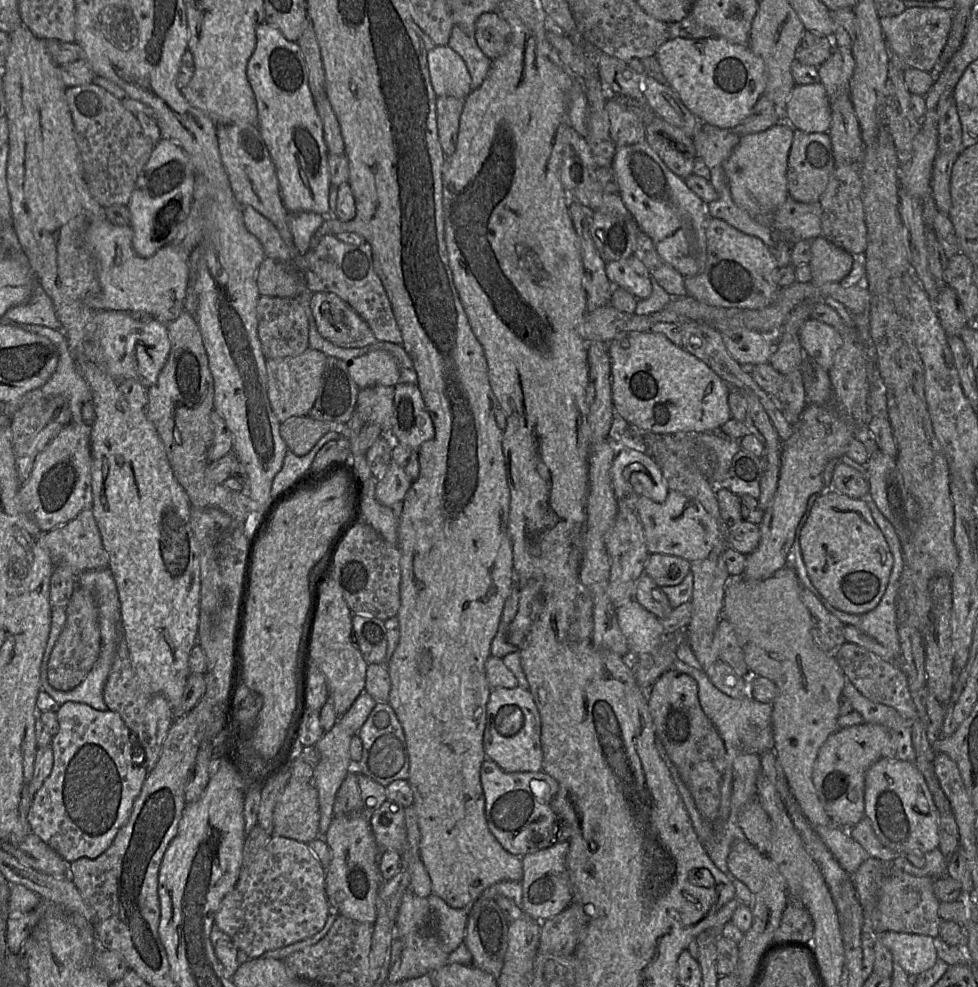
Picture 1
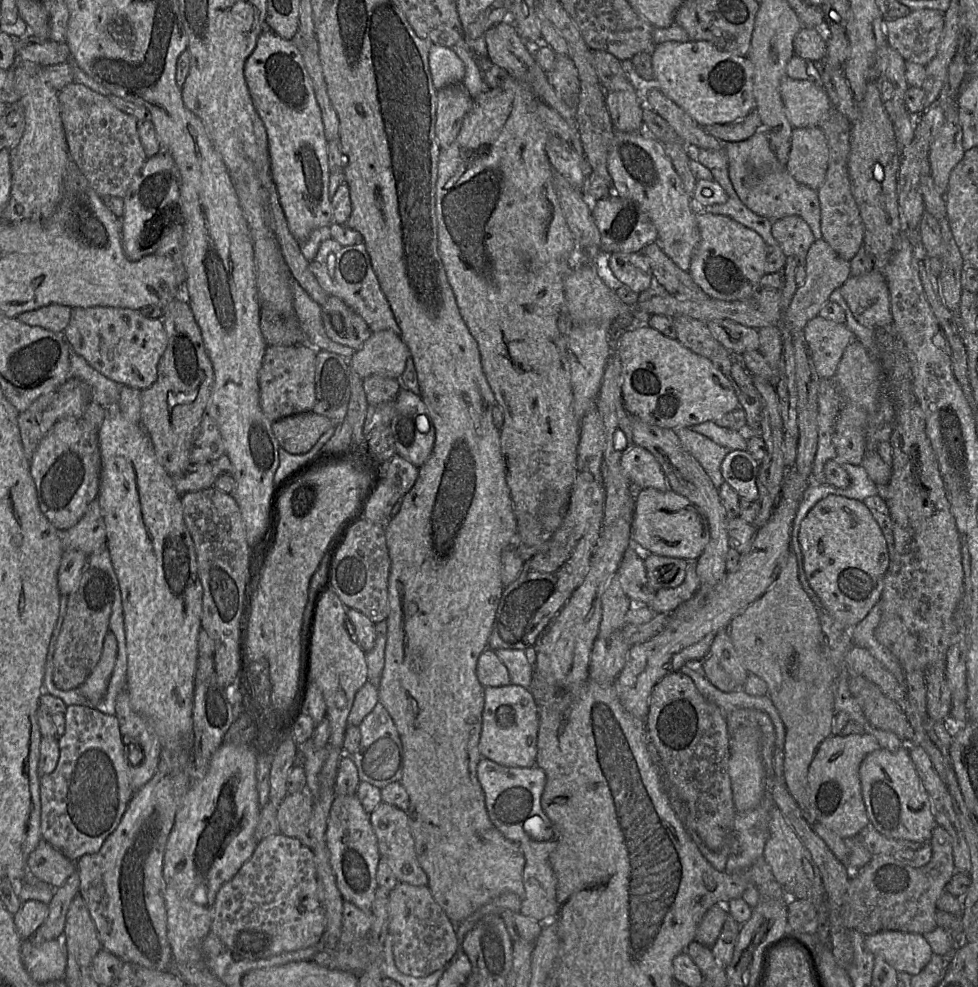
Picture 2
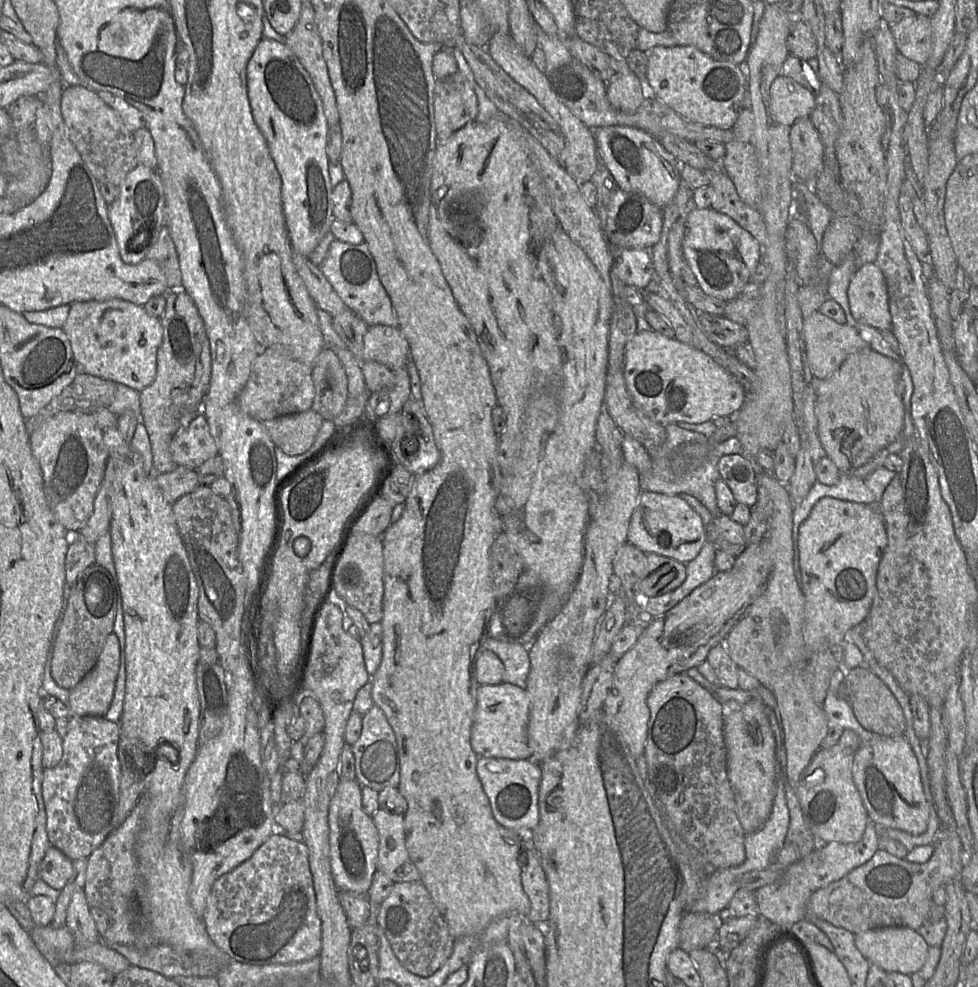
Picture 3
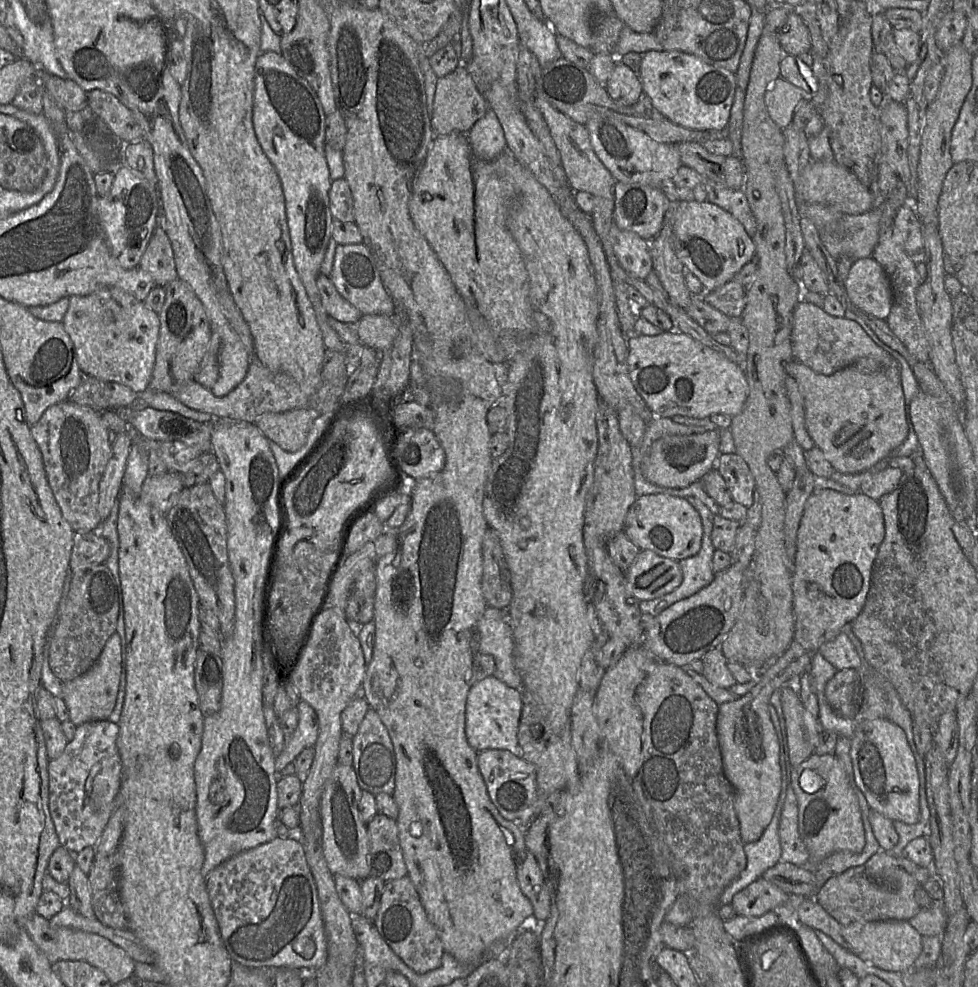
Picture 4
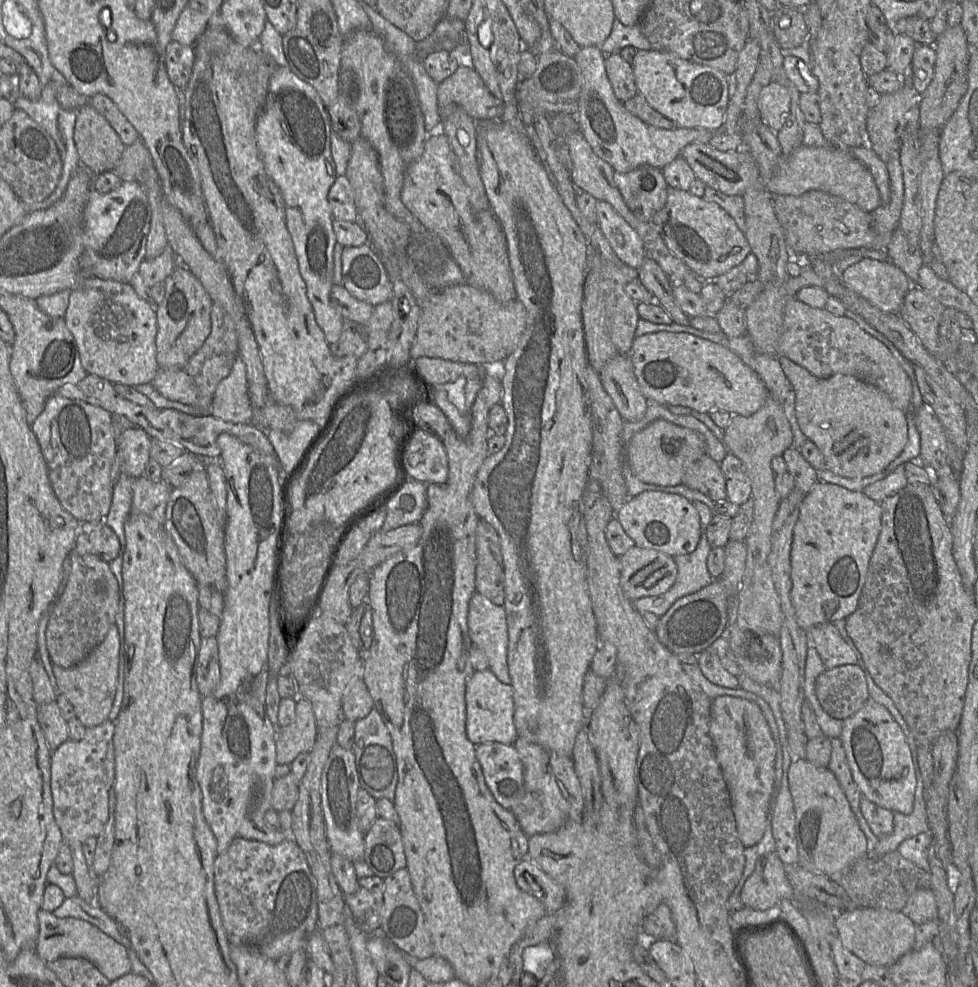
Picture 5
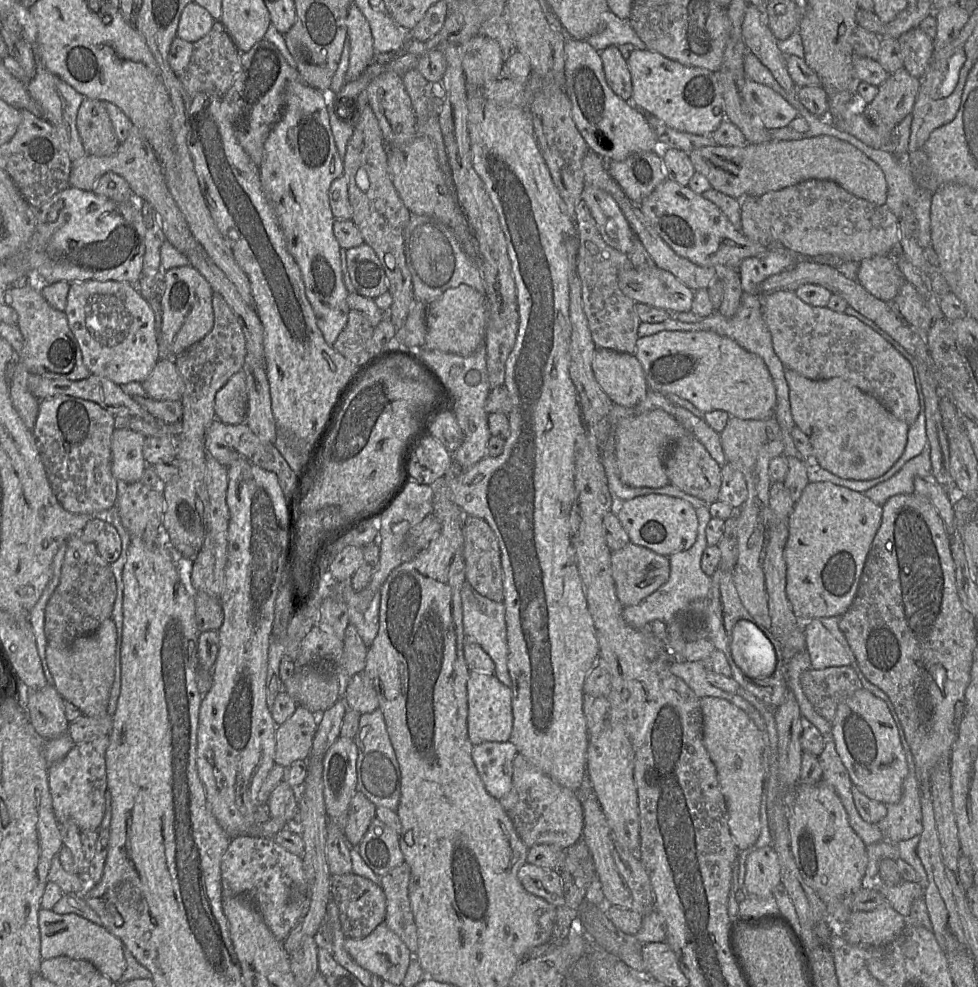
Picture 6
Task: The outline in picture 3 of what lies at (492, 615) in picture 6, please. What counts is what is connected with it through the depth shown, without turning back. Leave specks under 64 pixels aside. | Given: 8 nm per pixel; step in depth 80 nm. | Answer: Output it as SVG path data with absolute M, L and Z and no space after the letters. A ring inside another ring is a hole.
M488 636L483 642L483 648L493 651L503 662L504 682L526 689L531 666L528 646Z

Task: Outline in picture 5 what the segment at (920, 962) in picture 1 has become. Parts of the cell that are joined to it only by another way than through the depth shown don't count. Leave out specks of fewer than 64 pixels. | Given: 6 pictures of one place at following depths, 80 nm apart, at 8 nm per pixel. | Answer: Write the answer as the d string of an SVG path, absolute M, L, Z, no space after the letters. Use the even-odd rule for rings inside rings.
M856 908L838 912L834 920L843 945L868 964L888 968L914 948L915 924L901 911Z

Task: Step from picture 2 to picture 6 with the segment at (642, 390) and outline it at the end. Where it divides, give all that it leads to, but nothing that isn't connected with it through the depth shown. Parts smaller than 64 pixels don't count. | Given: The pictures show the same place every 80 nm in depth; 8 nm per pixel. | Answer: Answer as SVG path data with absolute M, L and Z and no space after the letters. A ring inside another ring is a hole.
M662 330L639 337L634 355L655 392L676 394L704 413L725 410L730 416L757 420L775 416L776 389L765 361L727 336L714 331Z

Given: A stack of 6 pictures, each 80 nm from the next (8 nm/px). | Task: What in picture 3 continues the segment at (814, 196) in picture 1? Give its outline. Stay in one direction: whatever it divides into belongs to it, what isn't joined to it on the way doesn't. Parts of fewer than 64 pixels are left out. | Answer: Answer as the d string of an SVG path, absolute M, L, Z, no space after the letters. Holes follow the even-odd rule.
M802 117L790 127L793 175L813 183L824 166L824 145L810 117Z

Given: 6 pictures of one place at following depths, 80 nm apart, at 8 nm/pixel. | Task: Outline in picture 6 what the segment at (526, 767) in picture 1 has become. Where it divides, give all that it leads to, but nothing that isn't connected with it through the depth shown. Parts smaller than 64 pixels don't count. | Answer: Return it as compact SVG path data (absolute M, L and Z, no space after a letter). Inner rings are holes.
M471 671L467 681L467 731L475 746L486 741L511 741L513 712L512 690L498 680L494 673Z

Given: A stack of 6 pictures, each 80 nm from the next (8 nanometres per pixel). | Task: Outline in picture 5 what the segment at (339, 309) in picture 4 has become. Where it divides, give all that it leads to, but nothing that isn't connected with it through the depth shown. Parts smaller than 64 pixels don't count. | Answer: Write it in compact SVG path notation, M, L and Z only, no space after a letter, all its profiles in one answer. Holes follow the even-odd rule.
M335 282L330 291L330 299L345 320L365 325L372 315L374 306L356 299L343 285Z

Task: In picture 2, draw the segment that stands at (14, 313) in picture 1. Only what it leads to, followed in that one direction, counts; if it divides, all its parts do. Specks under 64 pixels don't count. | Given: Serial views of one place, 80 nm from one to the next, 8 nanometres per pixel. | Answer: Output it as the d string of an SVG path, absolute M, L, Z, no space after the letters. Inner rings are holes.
M50 304L19 314L16 318L29 326L38 326L52 332L64 332L70 322L72 308Z

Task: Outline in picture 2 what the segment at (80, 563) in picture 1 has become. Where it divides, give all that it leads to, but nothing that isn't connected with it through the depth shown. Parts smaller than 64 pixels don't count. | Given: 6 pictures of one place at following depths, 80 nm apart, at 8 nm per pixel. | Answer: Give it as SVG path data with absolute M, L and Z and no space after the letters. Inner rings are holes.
M98 499L89 504L76 525L61 532L64 551L81 550L89 557L98 549L105 548L106 528Z

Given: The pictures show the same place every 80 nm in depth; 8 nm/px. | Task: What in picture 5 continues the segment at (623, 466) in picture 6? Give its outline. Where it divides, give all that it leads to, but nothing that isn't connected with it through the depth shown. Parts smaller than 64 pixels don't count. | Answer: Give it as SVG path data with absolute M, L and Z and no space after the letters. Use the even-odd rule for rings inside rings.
M664 419L652 421L646 427L634 433L628 441L624 441L625 462L629 464L634 476L644 483L657 486L682 484L682 477L686 468L705 454L707 454L707 446L700 433Z

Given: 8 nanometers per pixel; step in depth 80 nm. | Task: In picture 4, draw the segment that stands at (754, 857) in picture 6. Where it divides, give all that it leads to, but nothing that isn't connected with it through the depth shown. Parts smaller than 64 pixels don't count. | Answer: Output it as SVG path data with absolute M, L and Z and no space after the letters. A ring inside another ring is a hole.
M762 877L735 894L730 903L736 915L761 916L787 901L789 894Z

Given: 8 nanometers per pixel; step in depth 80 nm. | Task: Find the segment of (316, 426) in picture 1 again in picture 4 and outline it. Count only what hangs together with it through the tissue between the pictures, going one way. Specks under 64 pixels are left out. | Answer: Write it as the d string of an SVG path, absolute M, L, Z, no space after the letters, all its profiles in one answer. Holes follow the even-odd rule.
M309 408L281 413L265 413L254 421L270 440L287 452L298 451L305 443L313 421L321 413Z

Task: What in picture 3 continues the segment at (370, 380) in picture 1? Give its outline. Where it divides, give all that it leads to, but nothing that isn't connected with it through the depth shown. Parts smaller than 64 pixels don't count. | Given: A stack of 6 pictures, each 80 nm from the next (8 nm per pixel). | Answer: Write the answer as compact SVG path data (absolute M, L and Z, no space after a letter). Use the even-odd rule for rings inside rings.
M375 325L368 328L363 340L361 362L375 361L392 371L407 365L410 345L400 328Z

